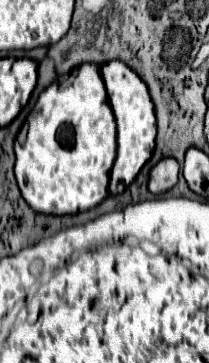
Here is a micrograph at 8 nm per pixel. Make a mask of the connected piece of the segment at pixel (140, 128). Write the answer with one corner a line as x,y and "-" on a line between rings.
112,60
104,64
102,76
104,76
110,106
114,110
116,124
118,124
118,158
114,162
112,176
110,176
110,194
122,194
132,184
132,180
138,176
142,166
152,158
154,138
156,138
154,102
150,98
150,92
144,80
124,62

